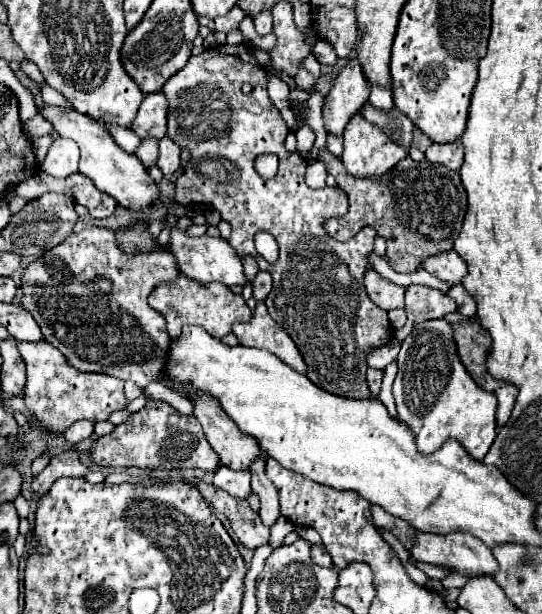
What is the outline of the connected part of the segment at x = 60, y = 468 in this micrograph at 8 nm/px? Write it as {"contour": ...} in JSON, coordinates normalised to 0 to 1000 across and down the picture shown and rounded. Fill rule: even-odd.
{"contour":[[[127,731],[127,735],[116,735],[101,744],[94,744],[90,757],[61,777],[57,783],[57,796],[72,806],[83,806],[90,800],[90,793],[113,780],[113,777],[153,777],[164,764],[146,751],[142,744],[142,735]]]}

